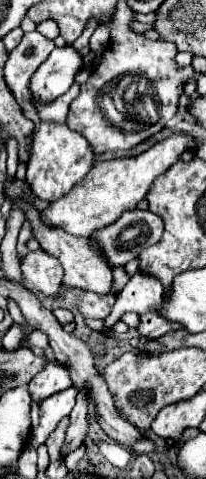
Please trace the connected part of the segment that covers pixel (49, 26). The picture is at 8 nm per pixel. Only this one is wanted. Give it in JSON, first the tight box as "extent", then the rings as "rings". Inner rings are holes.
{"extent":[37,19,59,39],"rings":[[[47,19],[47,21],[39,23],[39,25],[37,25],[37,31],[39,31],[41,35],[45,35],[47,39],[55,39],[55,37],[59,35],[59,27],[55,27],[55,21],[53,21],[53,19]]]}

